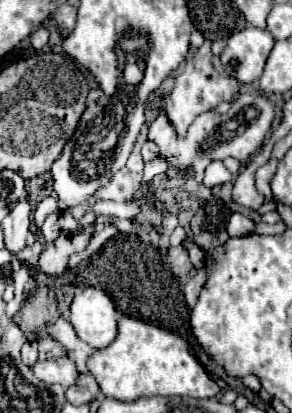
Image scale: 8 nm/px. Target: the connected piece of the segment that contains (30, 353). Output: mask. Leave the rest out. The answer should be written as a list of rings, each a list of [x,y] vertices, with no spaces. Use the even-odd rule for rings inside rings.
[[[32,338],[32,340],[26,340],[26,344],[22,346],[22,362],[32,366],[36,360],[38,360],[38,344]]]

